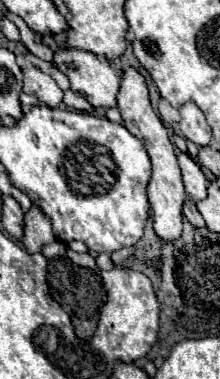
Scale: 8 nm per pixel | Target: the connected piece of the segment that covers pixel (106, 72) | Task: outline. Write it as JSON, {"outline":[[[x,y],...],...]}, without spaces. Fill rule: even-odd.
{"outline":[[[60,48],[54,52],[52,64],[68,76],[70,90],[84,96],[94,108],[116,106],[120,76],[106,58],[76,48]]]}

